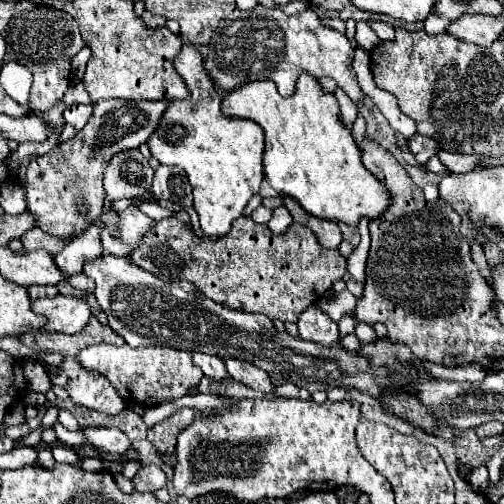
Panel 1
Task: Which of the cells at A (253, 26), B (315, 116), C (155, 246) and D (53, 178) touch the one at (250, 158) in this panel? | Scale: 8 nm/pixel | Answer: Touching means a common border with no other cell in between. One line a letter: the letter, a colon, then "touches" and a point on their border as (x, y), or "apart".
A: touches (210, 77)
B: touches (251, 120)
C: touches (230, 227)
D: touches (158, 122)

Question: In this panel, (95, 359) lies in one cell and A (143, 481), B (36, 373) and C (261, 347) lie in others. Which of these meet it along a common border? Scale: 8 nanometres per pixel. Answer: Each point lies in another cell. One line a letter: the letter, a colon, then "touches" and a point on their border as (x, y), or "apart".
A: apart
B: apart
C: touches (158, 345)

